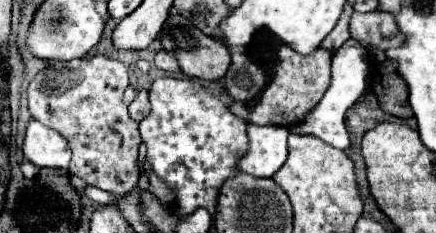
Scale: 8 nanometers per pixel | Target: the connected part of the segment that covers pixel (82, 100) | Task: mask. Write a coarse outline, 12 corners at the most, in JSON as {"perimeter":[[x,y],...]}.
{"perimeter":[[51,62],[31,118],[67,138],[69,172],[115,196],[139,180],[121,62]]}

